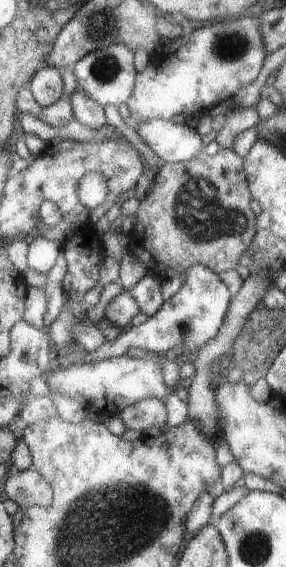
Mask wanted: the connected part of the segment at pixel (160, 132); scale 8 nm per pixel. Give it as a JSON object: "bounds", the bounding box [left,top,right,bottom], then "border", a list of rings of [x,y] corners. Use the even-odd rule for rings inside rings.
{"bounds":[137,119,204,162],"border":[[[151,119],[141,123],[137,131],[140,139],[164,162],[189,161],[204,151],[202,135],[186,124]]]}

